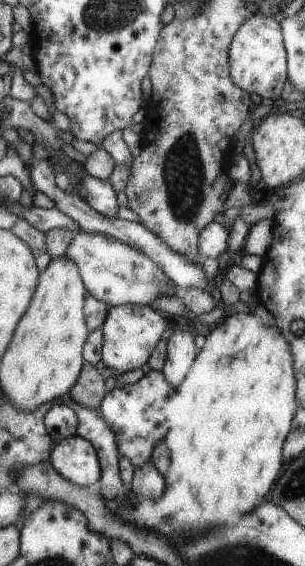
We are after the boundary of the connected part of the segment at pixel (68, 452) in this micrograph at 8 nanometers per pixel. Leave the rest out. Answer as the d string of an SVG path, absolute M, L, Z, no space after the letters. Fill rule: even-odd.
M76 434L57 442L48 460L64 479L76 486L95 488L101 477L96 448Z

